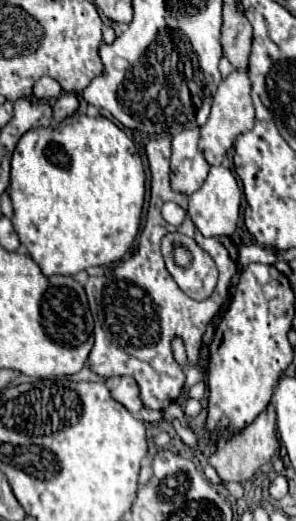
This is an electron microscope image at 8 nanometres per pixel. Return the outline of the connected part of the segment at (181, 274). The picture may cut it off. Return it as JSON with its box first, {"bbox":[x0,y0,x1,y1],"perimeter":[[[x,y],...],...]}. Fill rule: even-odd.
{"bbox":[163,232,217,300],"perimeter":[[[173,232],[165,236],[163,240],[163,258],[167,264],[167,270],[171,272],[179,287],[195,300],[205,300],[211,296],[215,284],[217,284],[217,268],[213,264],[213,258],[207,258],[207,252],[201,250],[193,238]],[[183,246],[191,252],[191,264],[187,268],[177,266],[173,260],[173,248]]]}

